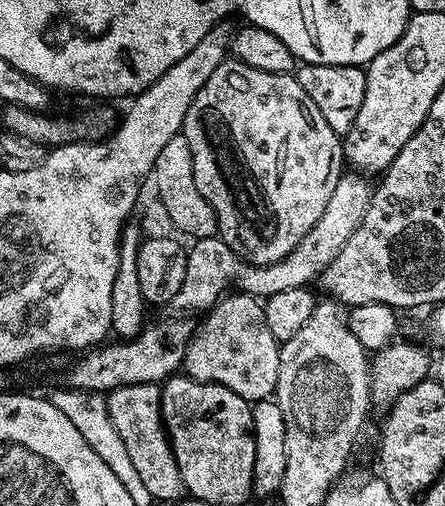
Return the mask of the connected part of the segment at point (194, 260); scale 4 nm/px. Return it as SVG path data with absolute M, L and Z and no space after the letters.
M343 171L342 177L336 182L336 190L332 190L332 198L328 198L328 206L324 206L324 214L316 218L316 226L312 226L312 230L308 230L308 234L304 234L304 238L300 238L297 246L280 262L250 264L238 257L219 235L194 240L186 253L184 282L180 282L180 290L176 290L169 307L175 308L178 314L201 313L213 308L230 289L255 298L265 298L280 294L280 290L296 290L313 285L313 280L315 283L321 277L332 258L344 250L344 242L352 238L356 226L360 226L372 195L372 184L366 180L369 179L357 171Z

